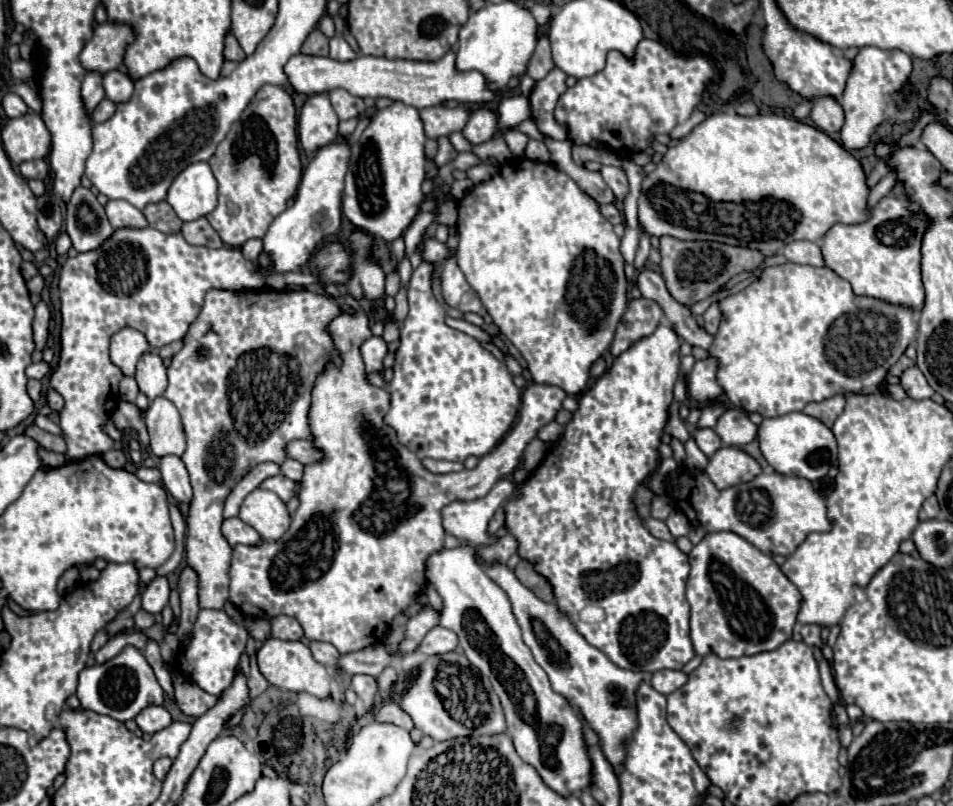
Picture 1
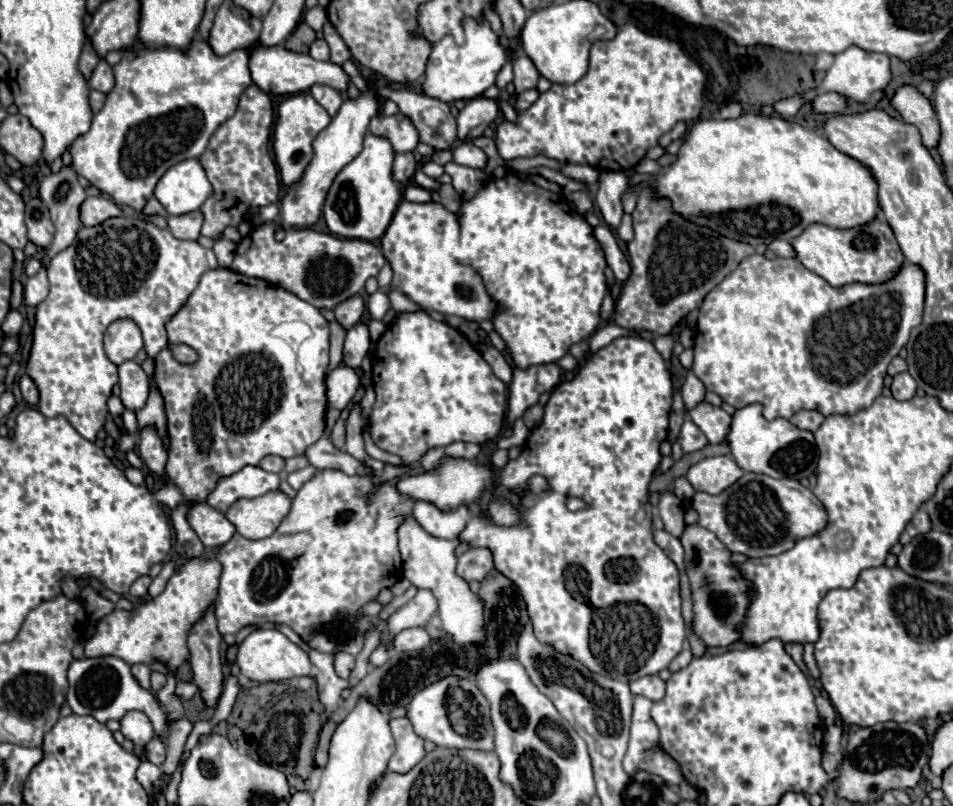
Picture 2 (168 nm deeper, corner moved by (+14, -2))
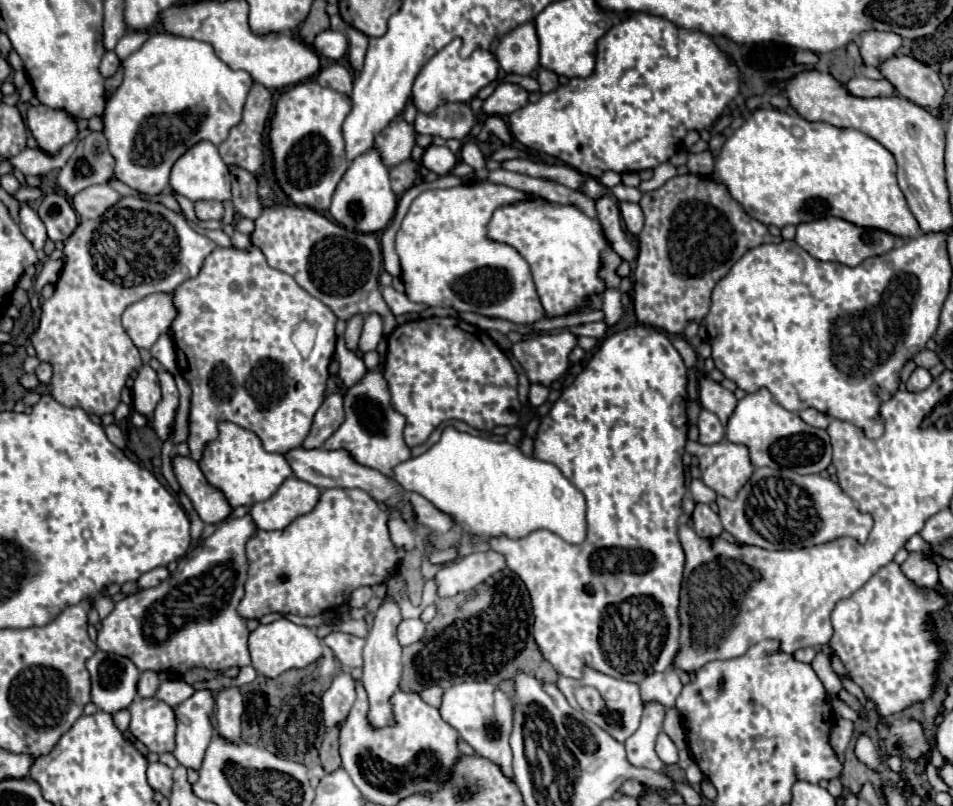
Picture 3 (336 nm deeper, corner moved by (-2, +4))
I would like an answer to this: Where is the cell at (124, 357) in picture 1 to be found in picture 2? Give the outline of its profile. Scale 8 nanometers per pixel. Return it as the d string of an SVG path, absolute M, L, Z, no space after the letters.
M128 318L114 320L104 334L104 348L114 364L132 360L142 348L142 336L136 322Z

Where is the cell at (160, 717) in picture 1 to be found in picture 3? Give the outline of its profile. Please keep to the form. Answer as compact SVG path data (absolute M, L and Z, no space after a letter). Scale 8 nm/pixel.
M136 698L130 706L132 722L130 732L152 754L164 754L174 750L176 720L172 708L158 698Z

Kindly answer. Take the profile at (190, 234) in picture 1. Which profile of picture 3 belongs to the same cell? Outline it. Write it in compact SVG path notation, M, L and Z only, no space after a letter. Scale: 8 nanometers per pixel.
M204 200L204 202L196 202L196 218L198 220L220 220L224 214L224 206L222 202L214 202L214 200Z

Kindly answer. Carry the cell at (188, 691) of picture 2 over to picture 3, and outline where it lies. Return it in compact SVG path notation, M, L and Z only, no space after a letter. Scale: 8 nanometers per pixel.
M168 680L168 682L160 684L160 690L156 692L156 696L170 706L178 706L180 702L188 700L194 692L196 690L190 684L186 684L184 680Z

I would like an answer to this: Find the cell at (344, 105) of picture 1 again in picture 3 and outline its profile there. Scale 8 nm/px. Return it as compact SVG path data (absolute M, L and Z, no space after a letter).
M336 64L336 66L324 68L324 70L320 70L320 74L318 74L316 80L322 86L328 86L328 88L340 92L340 94L350 96L350 92L352 92L352 76L350 76L350 72L344 66Z

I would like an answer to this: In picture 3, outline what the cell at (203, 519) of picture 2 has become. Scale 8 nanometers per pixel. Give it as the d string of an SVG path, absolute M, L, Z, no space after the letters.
M176 456L172 466L182 492L190 498L196 514L204 524L220 524L230 518L232 506L224 494L204 478L200 466L192 462L192 458Z

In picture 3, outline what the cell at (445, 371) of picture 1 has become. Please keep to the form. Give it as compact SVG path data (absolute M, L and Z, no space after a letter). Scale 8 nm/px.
M432 316L396 326L388 338L384 378L392 396L392 408L406 416L404 442L410 448L424 444L428 436L446 420L462 420L476 430L492 430L496 426L514 426L520 416L518 378L510 360L488 336L488 332L460 318Z

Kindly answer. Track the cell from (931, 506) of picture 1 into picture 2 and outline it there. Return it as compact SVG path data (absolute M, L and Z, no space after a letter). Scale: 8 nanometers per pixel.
M920 508L920 510L914 514L914 518L910 520L910 524L906 526L904 534L900 536L900 542L902 542L902 544L908 544L908 540L912 540L912 538L916 538L916 536L920 536L920 534L926 534L930 528L932 528L932 522L928 520L928 512L924 512L924 508Z

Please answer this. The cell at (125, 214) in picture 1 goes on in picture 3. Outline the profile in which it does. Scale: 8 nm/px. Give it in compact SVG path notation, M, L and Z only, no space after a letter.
M108 184L90 186L72 198L72 206L80 218L100 218L106 210L110 210L122 196L112 190Z

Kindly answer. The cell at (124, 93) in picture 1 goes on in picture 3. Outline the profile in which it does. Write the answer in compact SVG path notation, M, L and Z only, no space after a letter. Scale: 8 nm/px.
M106 52L102 58L102 64L100 64L100 74L104 78L110 78L118 72L118 68L120 68L120 58L114 52Z

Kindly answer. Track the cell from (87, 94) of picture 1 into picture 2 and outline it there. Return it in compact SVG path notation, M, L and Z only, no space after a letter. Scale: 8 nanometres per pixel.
M88 40L88 42L84 44L84 50L82 50L82 56L80 56L80 72L84 74L84 78L88 78L88 76L92 74L94 66L98 64L98 60L100 60L100 56L96 54L96 50L92 48L92 42Z

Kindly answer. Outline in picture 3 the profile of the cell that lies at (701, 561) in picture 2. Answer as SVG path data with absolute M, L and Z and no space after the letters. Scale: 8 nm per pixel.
M696 504L694 514L692 514L692 526L694 526L696 534L700 534L702 538L708 538L710 542L714 538L718 538L724 530L718 514L712 512L712 508L708 504Z

